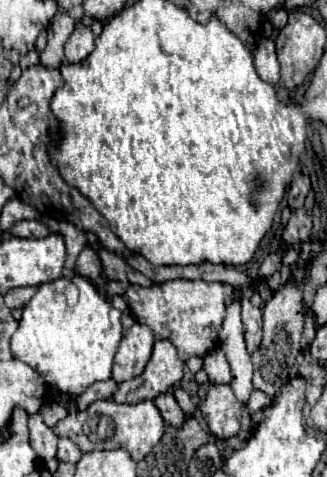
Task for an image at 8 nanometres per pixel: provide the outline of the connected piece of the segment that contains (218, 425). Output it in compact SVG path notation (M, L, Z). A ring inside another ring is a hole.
M209 387L207 399L201 405L201 413L209 425L209 431L217 439L229 439L239 433L241 403L237 401L231 387Z

